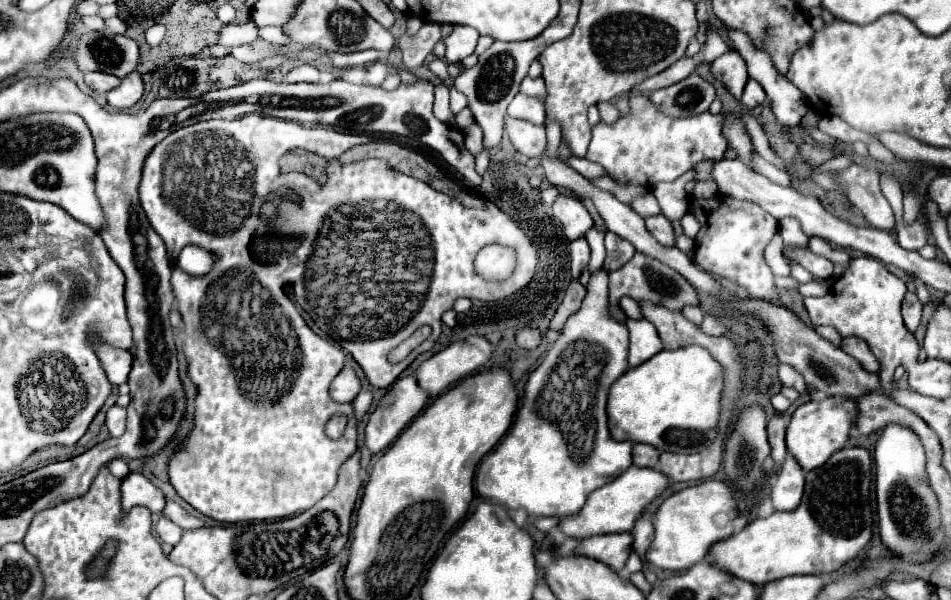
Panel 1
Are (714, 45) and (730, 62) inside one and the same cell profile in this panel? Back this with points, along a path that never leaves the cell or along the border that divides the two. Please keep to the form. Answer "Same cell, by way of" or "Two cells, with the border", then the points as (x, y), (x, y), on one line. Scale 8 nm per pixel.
Two cells, with the border (710, 61), (713, 59), (718, 59), (720, 56), (722, 56), (722, 54), (725, 54), (726, 52), (732, 50)

